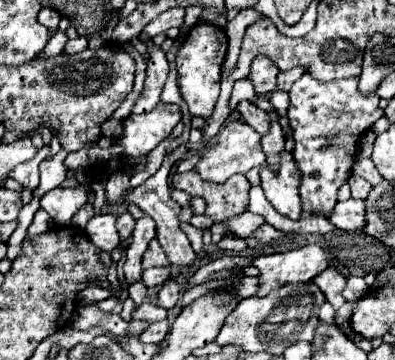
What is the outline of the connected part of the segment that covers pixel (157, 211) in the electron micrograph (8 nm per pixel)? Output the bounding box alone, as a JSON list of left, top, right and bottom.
[125,144,195,266]

